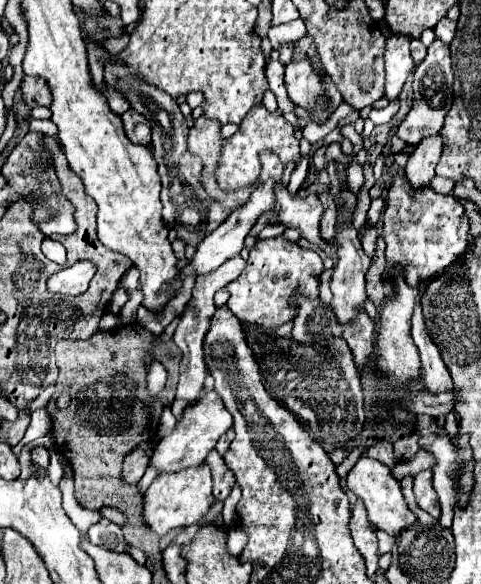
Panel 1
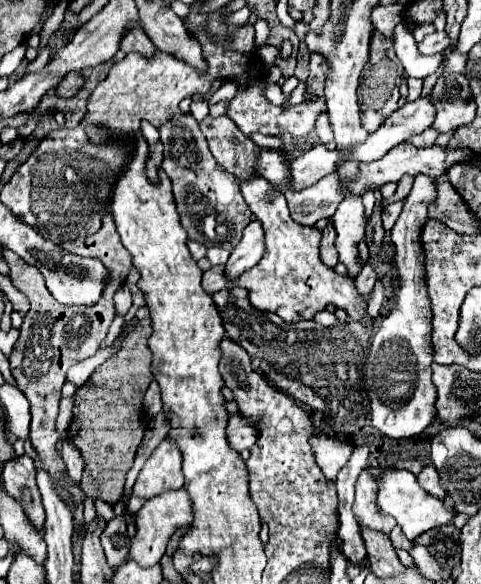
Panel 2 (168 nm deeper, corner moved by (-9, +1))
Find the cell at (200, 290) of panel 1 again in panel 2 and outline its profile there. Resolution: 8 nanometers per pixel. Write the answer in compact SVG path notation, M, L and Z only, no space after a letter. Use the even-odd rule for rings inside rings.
M252 221L244 229L240 243L234 247L224 267L224 275L228 279L238 279L244 271L248 271L262 259L262 253L264 253L264 229L260 221Z

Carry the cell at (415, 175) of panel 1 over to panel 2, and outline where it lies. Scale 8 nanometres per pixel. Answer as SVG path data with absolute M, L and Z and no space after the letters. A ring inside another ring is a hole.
M418 173L408 197L404 199L404 209L390 231L396 247L394 259L398 269L396 307L384 317L378 333L374 335L370 357L364 367L364 383L372 407L372 425L380 433L394 439L418 437L436 415L436 389L430 379L430 299L426 289L424 253L420 245L420 233L428 219L428 207L436 201L436 195L436 179L426 173Z

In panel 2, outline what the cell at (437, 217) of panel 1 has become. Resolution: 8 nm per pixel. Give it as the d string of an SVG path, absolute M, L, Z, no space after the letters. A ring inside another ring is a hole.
M381 280L376 281L371 298L367 303L367 311L372 318L375 318L379 315L385 300L384 287Z

